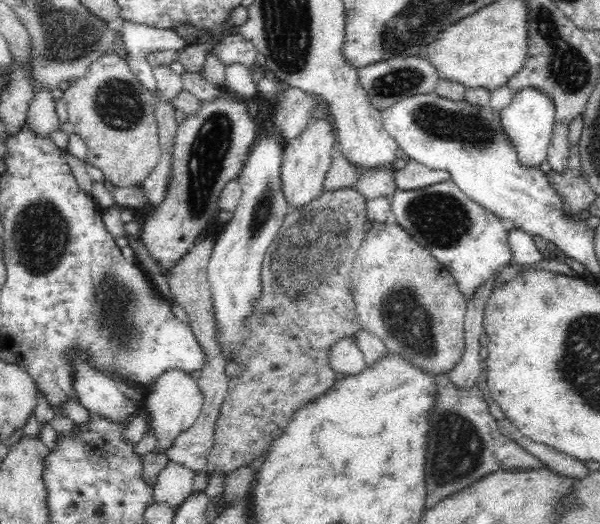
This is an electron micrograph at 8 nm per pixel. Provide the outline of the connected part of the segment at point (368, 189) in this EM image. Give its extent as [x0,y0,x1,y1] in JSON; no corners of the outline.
[349,163,398,201]

